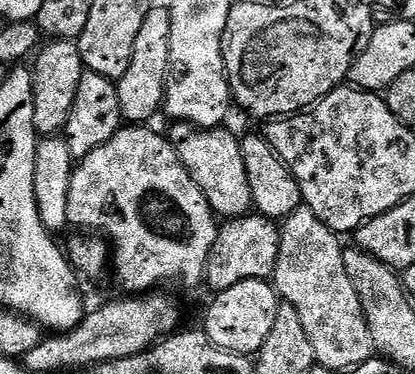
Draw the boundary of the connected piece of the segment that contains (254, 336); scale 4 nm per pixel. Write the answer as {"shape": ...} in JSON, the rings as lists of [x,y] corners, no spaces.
{"shape":[[[250,279],[218,292],[214,298],[207,311],[207,320],[201,323],[209,341],[238,355],[258,356],[265,341],[269,341],[269,333],[273,333],[273,321],[277,321],[281,302],[278,291],[266,279]]]}

